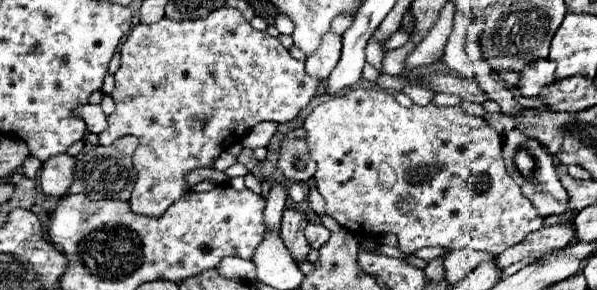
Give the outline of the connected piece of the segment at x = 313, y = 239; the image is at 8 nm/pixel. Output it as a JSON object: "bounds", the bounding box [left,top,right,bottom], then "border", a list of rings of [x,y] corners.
{"bounds":[306,224,330,248],"border":[[[308,224],[308,228],[306,228],[306,238],[308,238],[308,242],[312,244],[312,248],[320,248],[320,246],[324,246],[326,242],[328,242],[328,238],[330,238],[330,230],[326,228],[326,226],[322,226],[322,224]]]}

